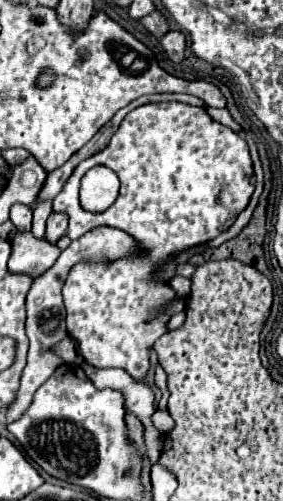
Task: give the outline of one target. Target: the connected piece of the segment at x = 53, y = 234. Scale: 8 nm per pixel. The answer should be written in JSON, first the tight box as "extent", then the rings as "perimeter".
{"extent":[45,212,68,242],"perimeter":[[[51,212],[51,216],[47,218],[47,234],[45,238],[49,242],[57,242],[68,227],[68,216],[63,212]]]}

